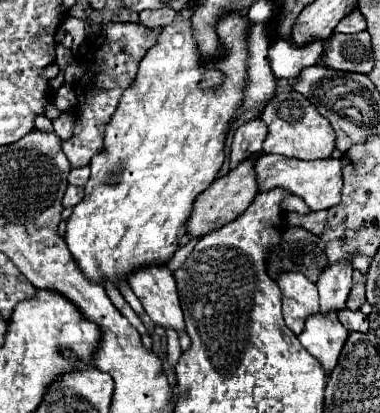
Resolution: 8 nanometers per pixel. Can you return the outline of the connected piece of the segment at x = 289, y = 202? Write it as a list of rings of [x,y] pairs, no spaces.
[[[285,196],[281,200],[281,210],[285,210],[285,212],[299,212],[299,214],[309,214],[311,212],[305,206],[305,202],[301,202],[301,198],[297,198],[297,196]]]

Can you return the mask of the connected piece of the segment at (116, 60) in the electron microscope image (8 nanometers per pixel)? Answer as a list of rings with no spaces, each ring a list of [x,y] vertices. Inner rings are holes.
[[[107,24],[103,34],[93,38],[93,48],[101,48],[103,56],[91,60],[87,74],[77,86],[77,112],[75,112],[75,132],[69,140],[63,142],[63,150],[73,168],[85,166],[91,158],[103,150],[105,126],[117,110],[121,94],[135,82],[139,62],[149,48],[155,46],[161,28],[147,28],[143,24]]]

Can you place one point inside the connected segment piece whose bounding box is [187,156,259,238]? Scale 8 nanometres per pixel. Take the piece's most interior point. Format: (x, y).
(226, 198)

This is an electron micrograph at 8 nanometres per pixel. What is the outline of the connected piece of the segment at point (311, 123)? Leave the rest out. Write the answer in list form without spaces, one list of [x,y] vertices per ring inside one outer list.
[[[295,90],[289,92],[277,92],[263,108],[259,116],[267,124],[267,138],[263,142],[265,154],[283,154],[289,158],[301,158],[301,160],[317,160],[317,158],[329,158],[335,150],[335,134],[327,118],[323,118],[315,106],[303,98],[303,94],[297,94]]]

